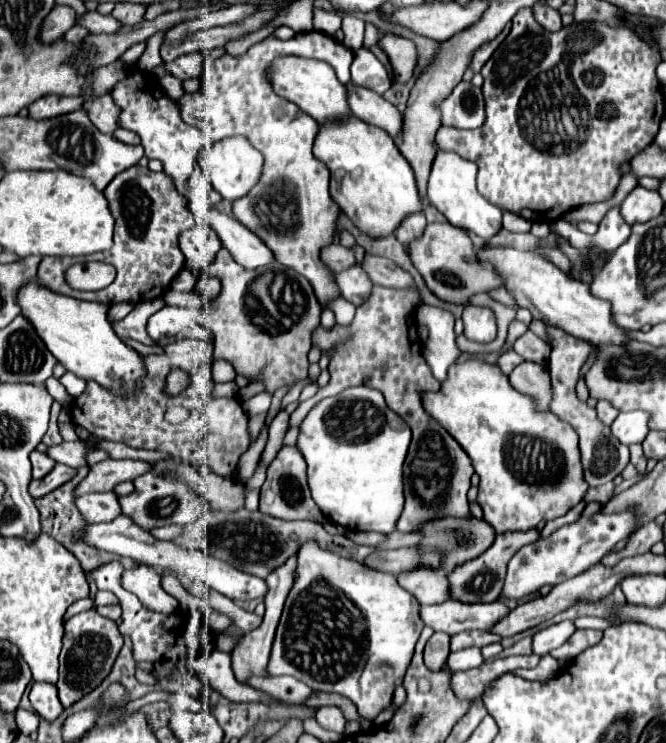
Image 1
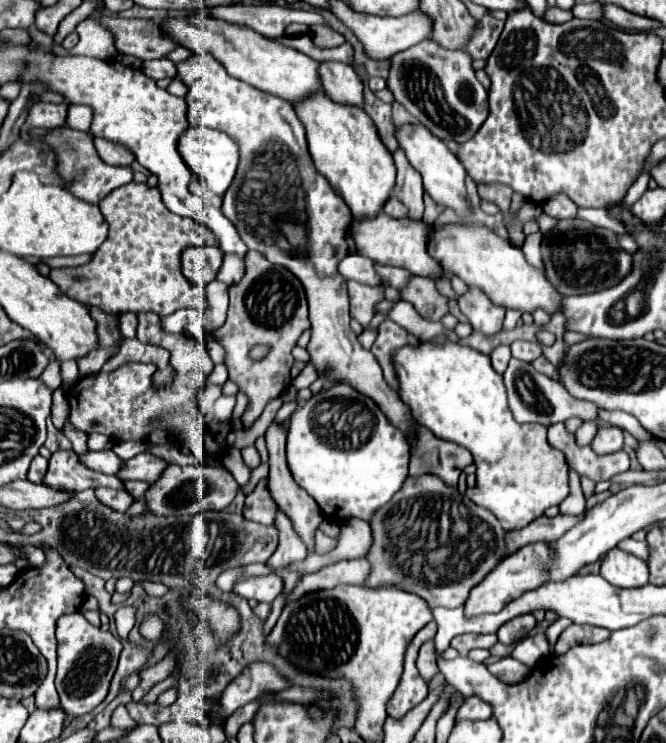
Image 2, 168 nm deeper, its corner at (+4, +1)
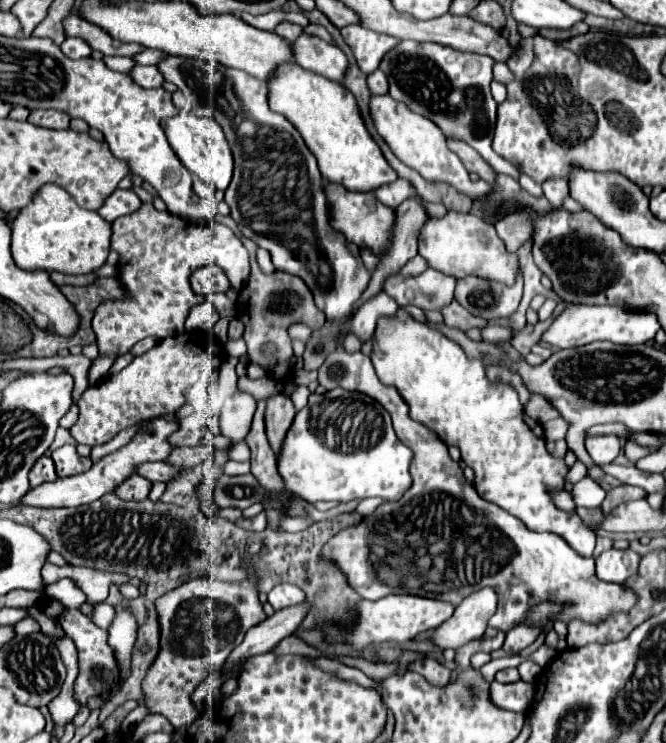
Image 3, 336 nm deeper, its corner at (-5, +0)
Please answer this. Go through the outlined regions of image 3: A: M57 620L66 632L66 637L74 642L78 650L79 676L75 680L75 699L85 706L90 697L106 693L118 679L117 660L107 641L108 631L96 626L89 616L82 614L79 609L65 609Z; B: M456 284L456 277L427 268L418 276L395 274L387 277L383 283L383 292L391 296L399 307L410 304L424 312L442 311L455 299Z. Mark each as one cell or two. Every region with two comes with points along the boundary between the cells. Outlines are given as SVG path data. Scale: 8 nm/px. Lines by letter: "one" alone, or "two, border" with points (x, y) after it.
A: one
B: one

